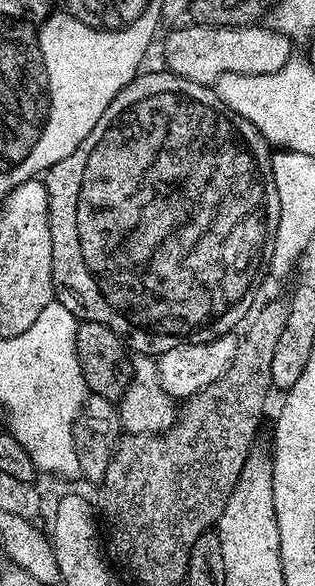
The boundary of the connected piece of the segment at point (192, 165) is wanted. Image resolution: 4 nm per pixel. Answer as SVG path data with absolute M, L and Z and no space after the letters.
M169 71L161 72L139 72L122 88L120 95L108 103L108 111L100 115L100 123L92 127L84 143L80 143L68 159L60 159L60 163L44 174L50 196L52 283L56 300L68 307L79 322L95 321L108 327L138 355L157 355L172 347L208 343L217 337L233 334L233 329L238 324L241 326L255 308L250 292L254 289L258 268L261 265L263 268L268 254L274 250L276 227L280 223L280 195L276 195L276 183L272 179L270 166L272 146L262 138L260 131L256 131L256 127L252 127L252 123L248 123L248 119L232 112L211 86L192 83L192 79L184 79Z

